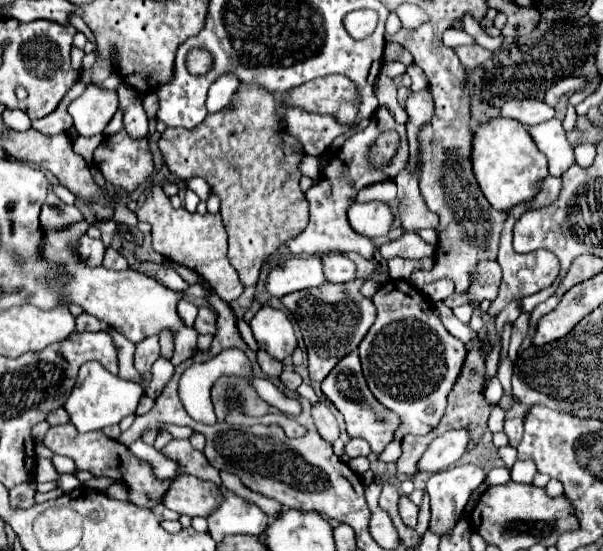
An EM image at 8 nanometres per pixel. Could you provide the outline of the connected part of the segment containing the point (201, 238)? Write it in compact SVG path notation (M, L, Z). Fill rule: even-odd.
M155 188L145 204L137 210L137 218L145 220L151 224L151 236L153 236L153 248L155 252L163 254L165 258L171 258L177 264L187 266L193 272L199 272L213 288L215 292L225 300L231 302L239 298L244 291L244 287L235 268L231 268L227 260L227 232L221 224L219 214L191 214L183 206L181 208L171 208L169 198L161 188Z

